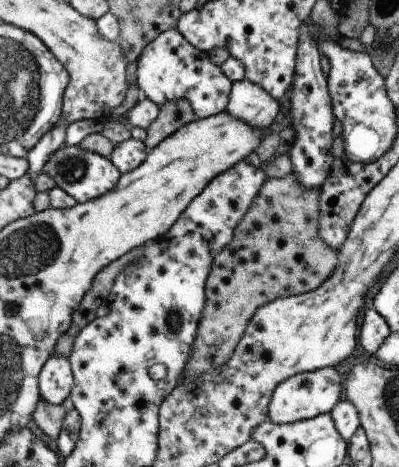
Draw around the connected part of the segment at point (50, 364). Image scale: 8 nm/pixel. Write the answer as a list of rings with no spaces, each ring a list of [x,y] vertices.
[[[52,355],[43,366],[38,377],[42,398],[50,404],[61,406],[70,396],[74,375],[67,358]]]

